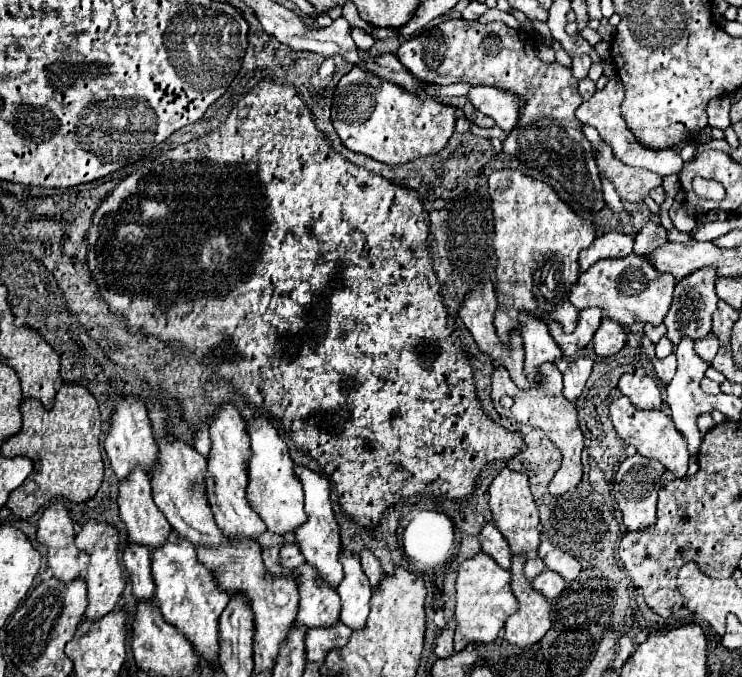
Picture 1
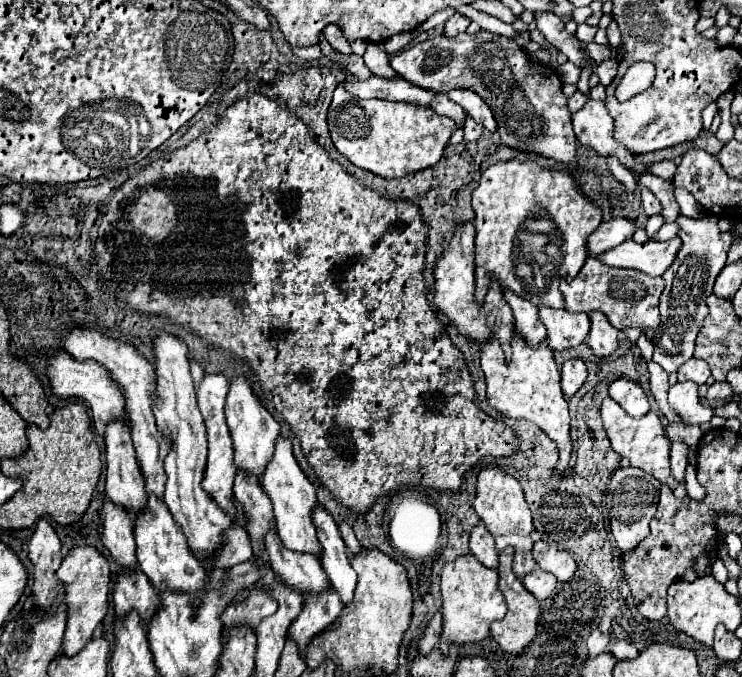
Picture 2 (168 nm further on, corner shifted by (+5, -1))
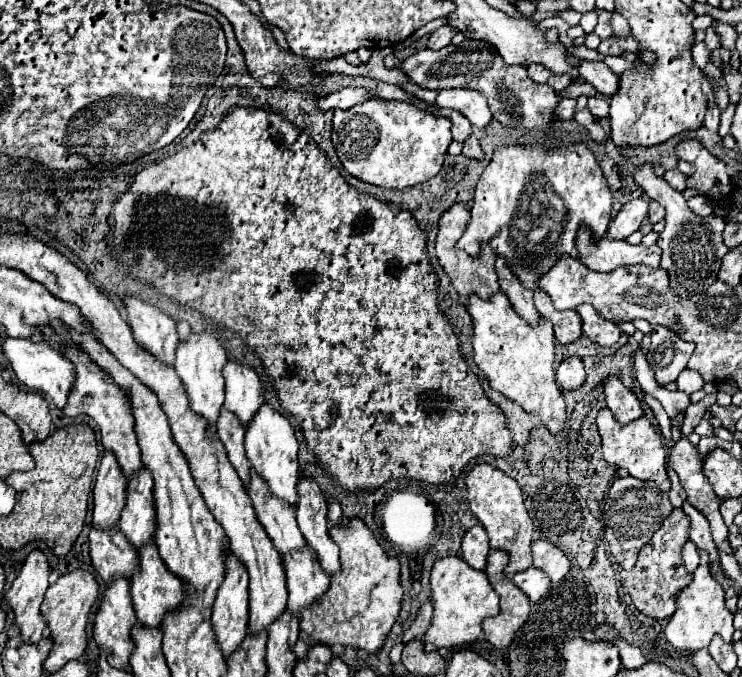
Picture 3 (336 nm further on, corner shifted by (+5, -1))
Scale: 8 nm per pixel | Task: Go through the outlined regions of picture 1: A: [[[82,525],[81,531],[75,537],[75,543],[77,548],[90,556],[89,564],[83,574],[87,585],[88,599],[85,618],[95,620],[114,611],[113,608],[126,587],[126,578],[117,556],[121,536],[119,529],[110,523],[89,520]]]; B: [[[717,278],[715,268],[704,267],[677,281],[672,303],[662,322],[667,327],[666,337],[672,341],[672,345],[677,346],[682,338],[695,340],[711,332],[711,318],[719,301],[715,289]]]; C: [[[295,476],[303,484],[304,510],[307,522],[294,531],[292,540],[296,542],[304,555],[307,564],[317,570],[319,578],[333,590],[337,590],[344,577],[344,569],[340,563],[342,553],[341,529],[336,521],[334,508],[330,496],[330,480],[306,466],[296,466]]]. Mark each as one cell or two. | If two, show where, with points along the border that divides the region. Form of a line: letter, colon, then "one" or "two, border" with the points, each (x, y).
A: one
B: one
C: one

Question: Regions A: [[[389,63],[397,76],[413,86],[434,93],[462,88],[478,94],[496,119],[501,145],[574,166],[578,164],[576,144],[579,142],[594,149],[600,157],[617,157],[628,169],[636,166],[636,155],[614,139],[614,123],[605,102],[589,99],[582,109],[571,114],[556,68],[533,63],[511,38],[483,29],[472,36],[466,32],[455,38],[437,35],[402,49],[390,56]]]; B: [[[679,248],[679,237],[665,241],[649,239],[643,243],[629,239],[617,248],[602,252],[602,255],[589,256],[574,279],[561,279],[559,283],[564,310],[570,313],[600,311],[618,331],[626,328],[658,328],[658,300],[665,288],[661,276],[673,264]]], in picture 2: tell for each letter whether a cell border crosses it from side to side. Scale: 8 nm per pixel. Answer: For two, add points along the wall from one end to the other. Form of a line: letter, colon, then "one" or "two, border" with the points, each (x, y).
A: two, border (571, 114), (572, 128), (578, 141)
B: two, border (594, 257), (606, 265), (637, 269), (651, 276), (660, 277)

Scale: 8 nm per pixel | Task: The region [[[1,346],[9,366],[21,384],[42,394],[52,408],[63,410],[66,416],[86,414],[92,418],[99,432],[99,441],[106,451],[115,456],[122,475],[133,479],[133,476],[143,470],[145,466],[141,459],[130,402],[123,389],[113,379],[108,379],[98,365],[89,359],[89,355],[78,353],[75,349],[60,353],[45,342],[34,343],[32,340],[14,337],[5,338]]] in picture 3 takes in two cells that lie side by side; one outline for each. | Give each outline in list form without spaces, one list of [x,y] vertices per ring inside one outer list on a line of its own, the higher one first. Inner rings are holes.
[[[14,337],[5,338],[1,346],[5,358],[10,363],[9,366],[18,378],[17,380],[27,386],[29,390],[42,394],[52,408],[63,410],[77,380],[74,364],[65,353],[60,353],[45,342],[34,343],[32,340]]]
[[[75,349],[64,353],[74,364],[77,375],[74,389],[70,392],[69,400],[63,408],[64,414],[69,417],[86,414],[92,418],[99,432],[99,441],[102,442],[105,450],[115,456],[122,475],[127,479],[133,479],[133,476],[138,475],[145,466],[141,459],[130,402],[127,401],[123,389],[119,388],[113,379],[108,379],[103,371],[99,370],[98,365],[89,359],[89,355],[78,353]]]

